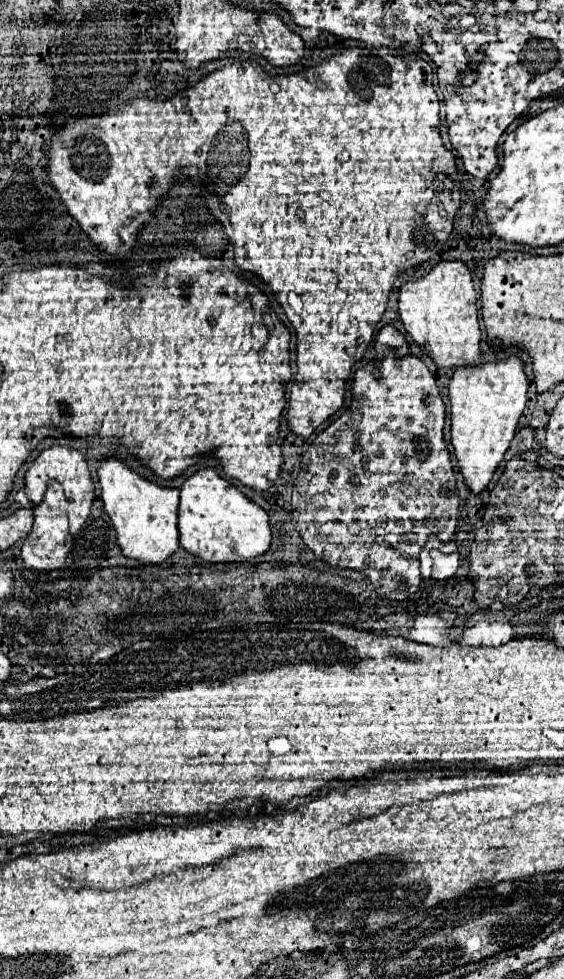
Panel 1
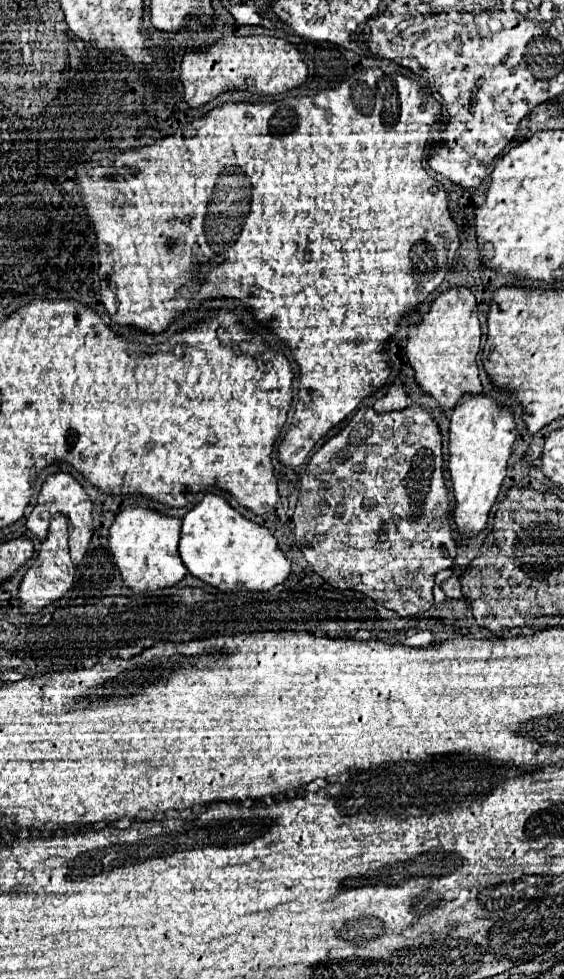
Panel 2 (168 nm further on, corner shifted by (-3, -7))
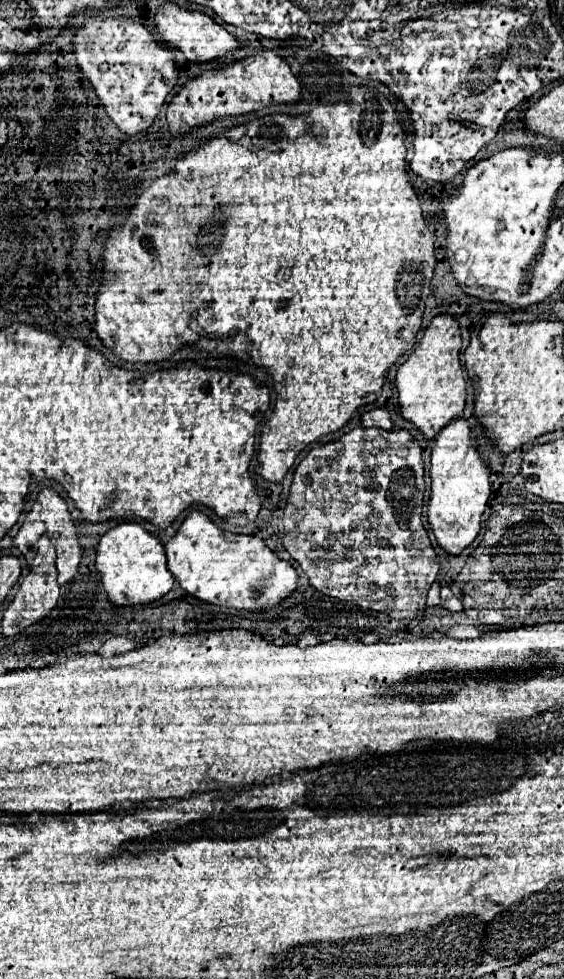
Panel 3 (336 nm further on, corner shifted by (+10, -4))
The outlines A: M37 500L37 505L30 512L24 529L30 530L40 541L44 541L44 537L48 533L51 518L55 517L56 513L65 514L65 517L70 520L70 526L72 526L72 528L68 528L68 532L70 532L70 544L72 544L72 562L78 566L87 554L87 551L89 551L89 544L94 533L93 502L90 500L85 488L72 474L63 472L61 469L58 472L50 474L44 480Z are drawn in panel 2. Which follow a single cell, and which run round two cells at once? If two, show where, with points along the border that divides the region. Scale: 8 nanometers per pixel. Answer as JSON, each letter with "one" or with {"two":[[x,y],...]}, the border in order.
{"A":"one"}

